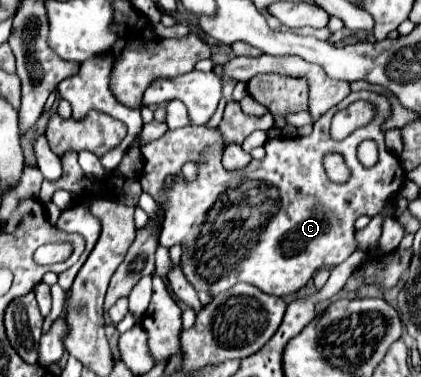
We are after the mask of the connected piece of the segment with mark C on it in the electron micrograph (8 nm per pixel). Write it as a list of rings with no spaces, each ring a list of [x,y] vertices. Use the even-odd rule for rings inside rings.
[[[371,91],[349,93],[343,103],[315,121],[307,137],[267,139],[265,157],[261,161],[253,159],[245,169],[237,171],[223,169],[217,149],[225,143],[217,127],[191,125],[175,131],[169,129],[163,137],[141,147],[143,169],[137,179],[145,193],[165,205],[163,243],[183,247],[183,273],[203,305],[239,281],[275,297],[297,293],[323,265],[335,267],[357,249],[357,217],[381,213],[385,201],[405,183],[399,159],[385,149],[381,123],[389,115],[391,105],[385,97]],[[359,99],[375,107],[375,117],[347,139],[333,141],[329,135],[331,117]],[[365,139],[373,139],[379,149],[379,161],[373,167],[363,167],[357,159],[357,147]],[[329,151],[339,151],[347,165],[355,165],[345,185],[331,183],[325,175],[323,155]],[[189,161],[197,165],[195,181],[185,181],[181,173],[181,165]],[[167,177],[173,177],[171,187],[165,183]]]

